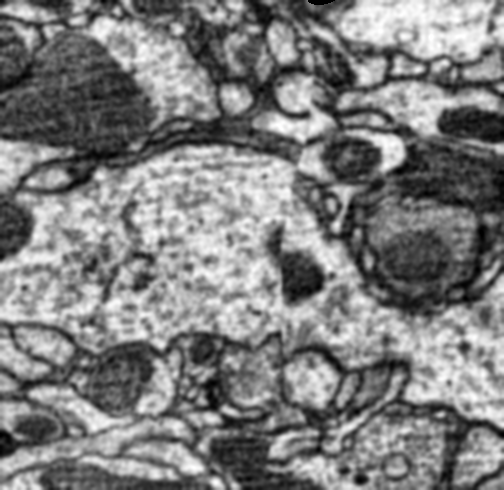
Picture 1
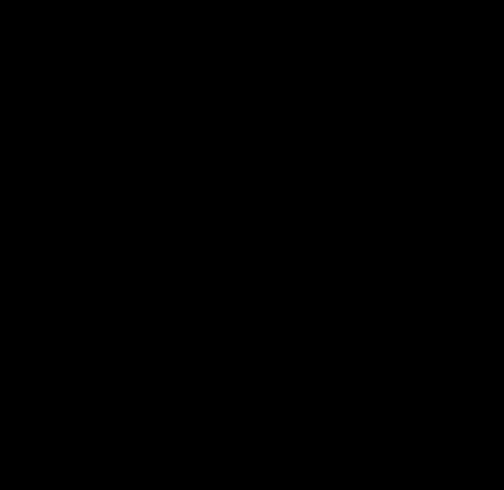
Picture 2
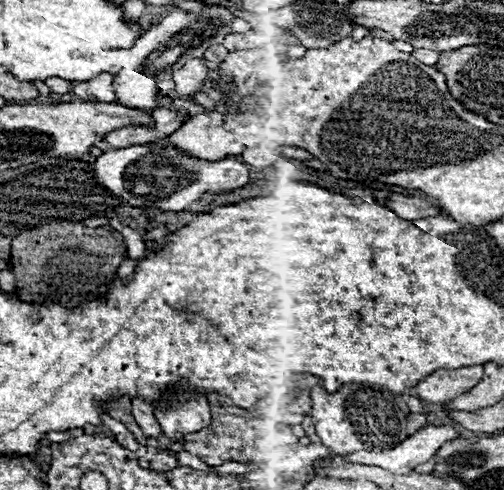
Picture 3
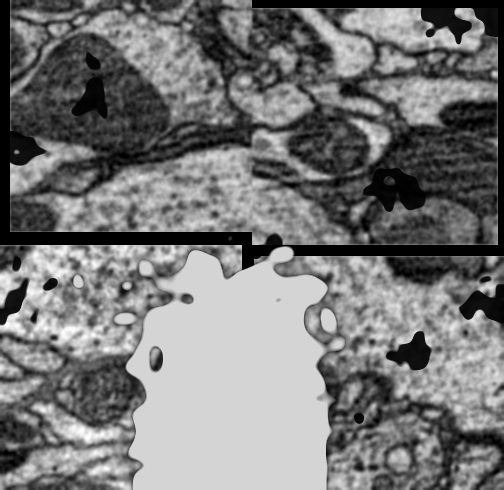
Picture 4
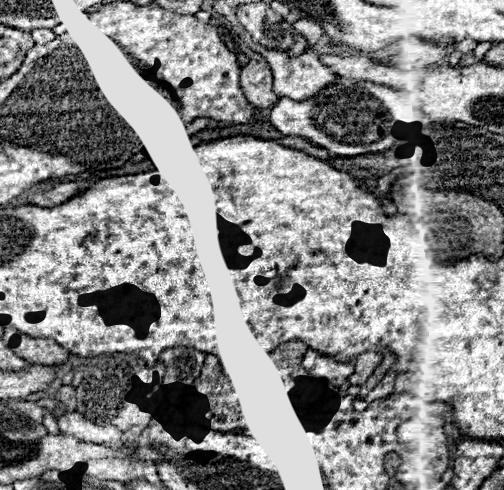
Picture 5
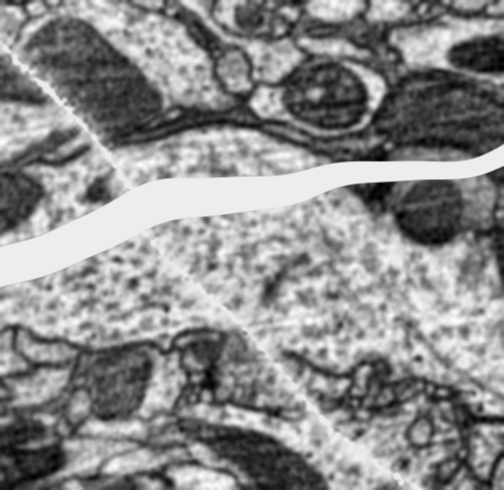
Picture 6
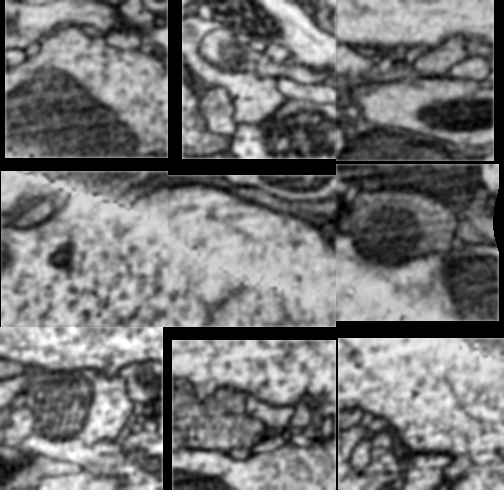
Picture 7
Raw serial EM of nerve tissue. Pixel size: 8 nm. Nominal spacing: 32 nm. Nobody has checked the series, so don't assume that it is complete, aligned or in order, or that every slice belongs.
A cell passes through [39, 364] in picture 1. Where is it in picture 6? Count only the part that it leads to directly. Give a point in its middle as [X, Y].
[0, 354]

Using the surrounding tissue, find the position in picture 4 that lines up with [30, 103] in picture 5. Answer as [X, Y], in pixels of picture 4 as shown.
[51, 93]

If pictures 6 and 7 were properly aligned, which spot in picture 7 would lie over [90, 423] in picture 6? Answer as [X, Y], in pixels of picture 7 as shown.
[31, 440]

